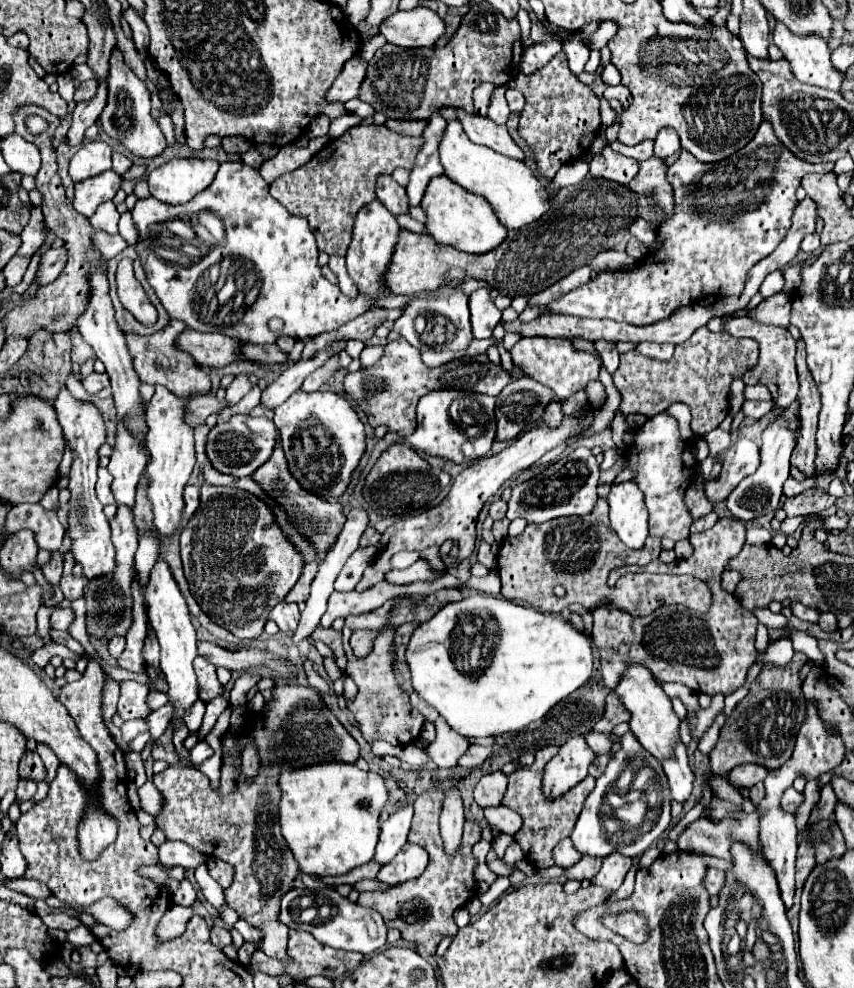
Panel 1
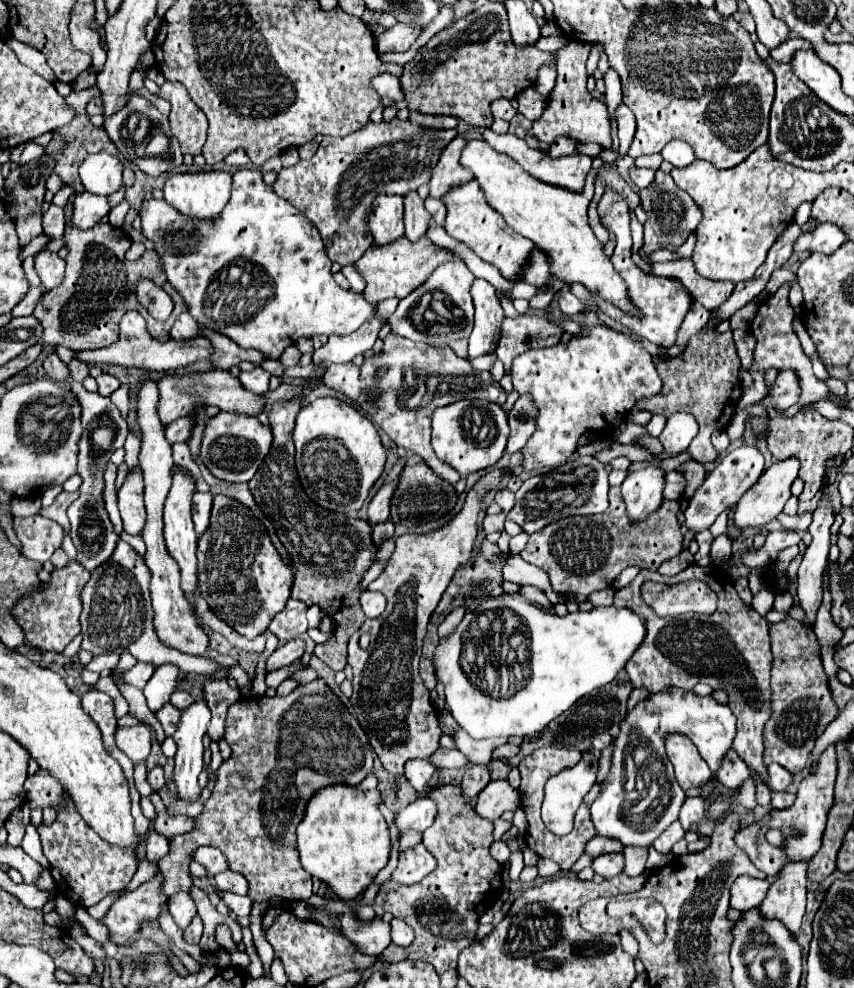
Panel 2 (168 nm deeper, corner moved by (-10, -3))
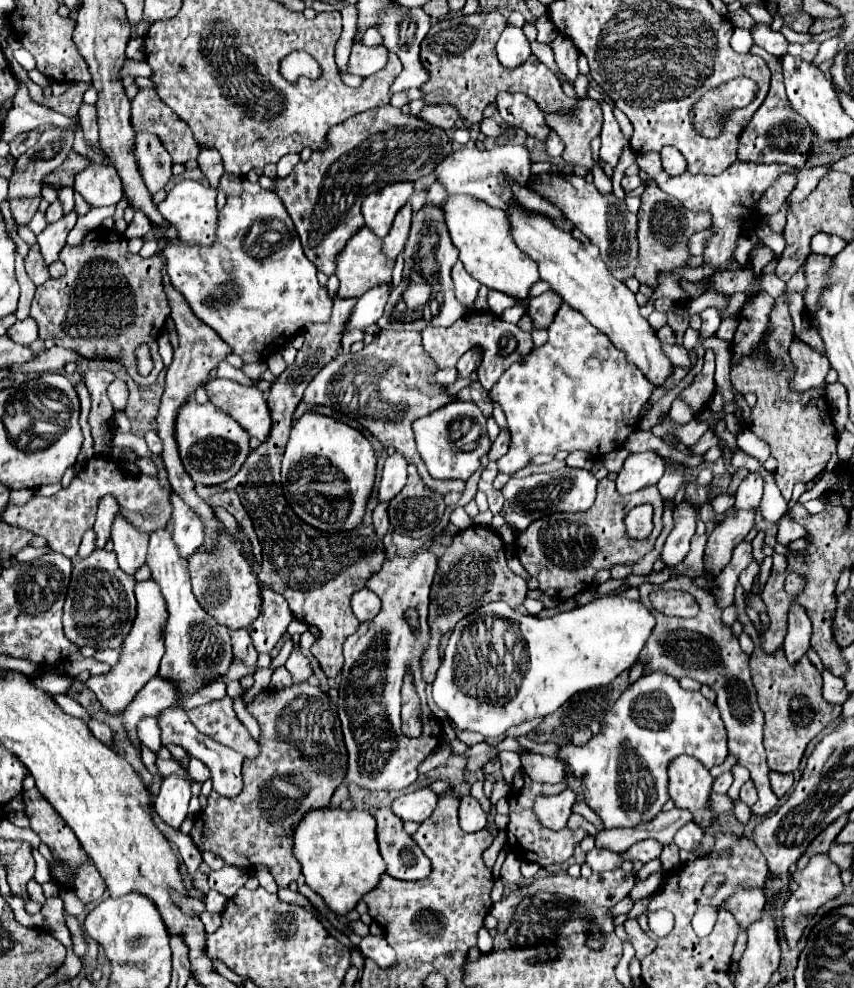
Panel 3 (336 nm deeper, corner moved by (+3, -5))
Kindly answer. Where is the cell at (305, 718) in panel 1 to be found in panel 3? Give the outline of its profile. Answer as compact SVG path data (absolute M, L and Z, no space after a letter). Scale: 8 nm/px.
M307 682L293 684L293 686L283 688L283 690L265 690L265 692L261 692L261 694L253 700L251 706L247 706L247 710L257 718L257 722L259 722L259 726L261 726L261 754L259 754L257 758L253 758L253 760L245 758L245 762L243 762L243 780L245 780L245 786L243 786L243 792L239 794L239 798L223 798L223 796L215 794L215 792L209 794L209 798L207 798L209 804L207 804L207 808L195 818L195 826L193 826L193 830L191 830L189 836L191 836L191 840L195 842L195 846L197 846L201 852L211 850L211 852L219 854L219 856L225 860L225 864L233 864L233 866L239 866L239 868L247 868L247 864L269 864L271 874L275 876L277 886L279 886L279 888L285 888L285 886L289 886L291 882L295 882L297 876L301 874L301 864L299 864L299 860L293 856L293 832L295 832L299 820L303 820L303 816L305 816L311 808L325 808L325 806L329 806L329 800L331 800L335 788L343 782L343 772L347 770L347 750L345 750L345 746L343 746L343 736L341 736L341 730L339 730L337 706L329 700L327 694L323 694L319 688L315 688L315 686L311 686L311 684L307 684Z

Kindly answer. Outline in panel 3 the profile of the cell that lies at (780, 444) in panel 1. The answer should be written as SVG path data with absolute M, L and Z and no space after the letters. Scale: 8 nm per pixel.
M727 510L725 522L721 522L707 540L703 564L705 570L713 576L719 576L723 568L729 564L735 546L747 536L747 532L753 528L755 510Z

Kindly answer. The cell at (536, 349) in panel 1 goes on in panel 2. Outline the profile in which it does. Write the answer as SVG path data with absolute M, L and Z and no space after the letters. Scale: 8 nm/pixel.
M584 326L582 336L568 344L534 348L512 362L512 382L520 394L532 394L540 410L536 432L524 446L524 468L548 472L564 464L576 450L578 438L592 430L610 434L616 418L626 416L642 396L660 392L662 380L652 356L626 336L606 326Z

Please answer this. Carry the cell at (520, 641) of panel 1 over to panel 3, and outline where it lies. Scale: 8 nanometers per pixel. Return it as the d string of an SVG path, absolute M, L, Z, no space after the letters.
M605 596L553 618L525 614L517 618L517 624L523 636L515 638L509 654L495 654L487 638L479 638L477 632L467 640L459 634L459 650L449 642L433 682L433 700L457 728L501 738L511 726L553 714L581 690L607 686L637 662L655 628L655 616L639 600Z

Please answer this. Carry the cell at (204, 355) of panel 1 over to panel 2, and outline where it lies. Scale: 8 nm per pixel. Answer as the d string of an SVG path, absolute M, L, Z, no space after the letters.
M132 310L126 312L122 322L120 322L120 340L108 348L102 350L90 350L90 352L78 352L76 358L82 362L96 362L96 364L122 364L122 366L134 366L134 368L144 368L144 370L156 370L156 372L168 372L168 370L178 370L188 364L194 364L196 360L206 360L212 356L214 346L210 340L202 334L190 340L166 340L166 342L156 342L154 338L148 336L146 332L146 322L144 318Z

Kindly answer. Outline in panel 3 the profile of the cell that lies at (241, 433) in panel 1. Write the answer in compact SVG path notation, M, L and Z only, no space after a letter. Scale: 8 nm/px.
M187 400L179 408L175 416L175 440L179 448L179 458L191 480L207 486L233 478L249 454L247 430L243 430L229 414L225 414L211 402L197 404L195 400Z

